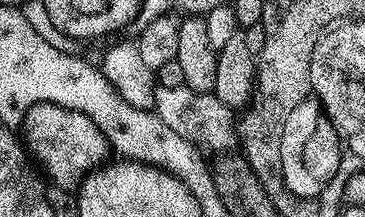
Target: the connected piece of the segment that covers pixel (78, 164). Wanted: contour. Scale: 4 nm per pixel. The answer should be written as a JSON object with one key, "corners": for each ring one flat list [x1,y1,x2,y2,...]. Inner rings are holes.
{"corners":[[42,102,30,106,21,123,21,142,26,153,37,163,38,169,44,175,55,181,59,188,74,187,88,172,96,169,109,154,106,138,84,117,81,112,65,110,57,104]]}

